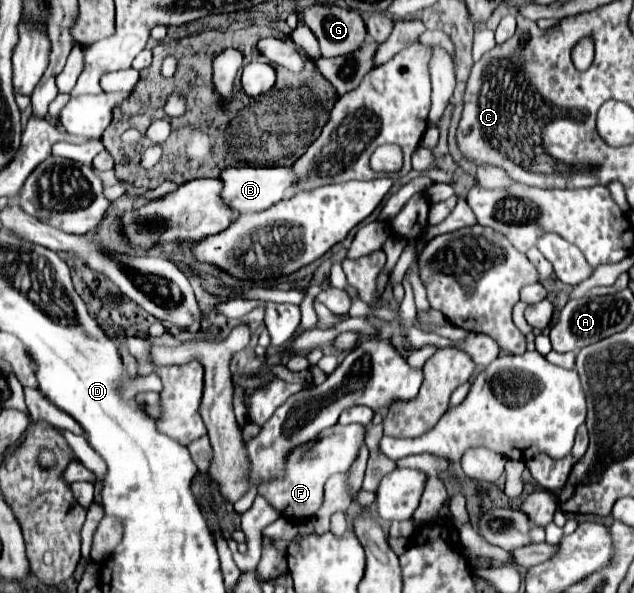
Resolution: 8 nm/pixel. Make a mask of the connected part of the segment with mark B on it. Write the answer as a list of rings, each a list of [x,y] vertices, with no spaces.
[[[231,167],[221,173],[221,179],[225,181],[223,187],[223,201],[237,209],[239,213],[259,213],[281,199],[289,195],[289,191],[295,187],[299,177],[295,175],[293,167]]]

